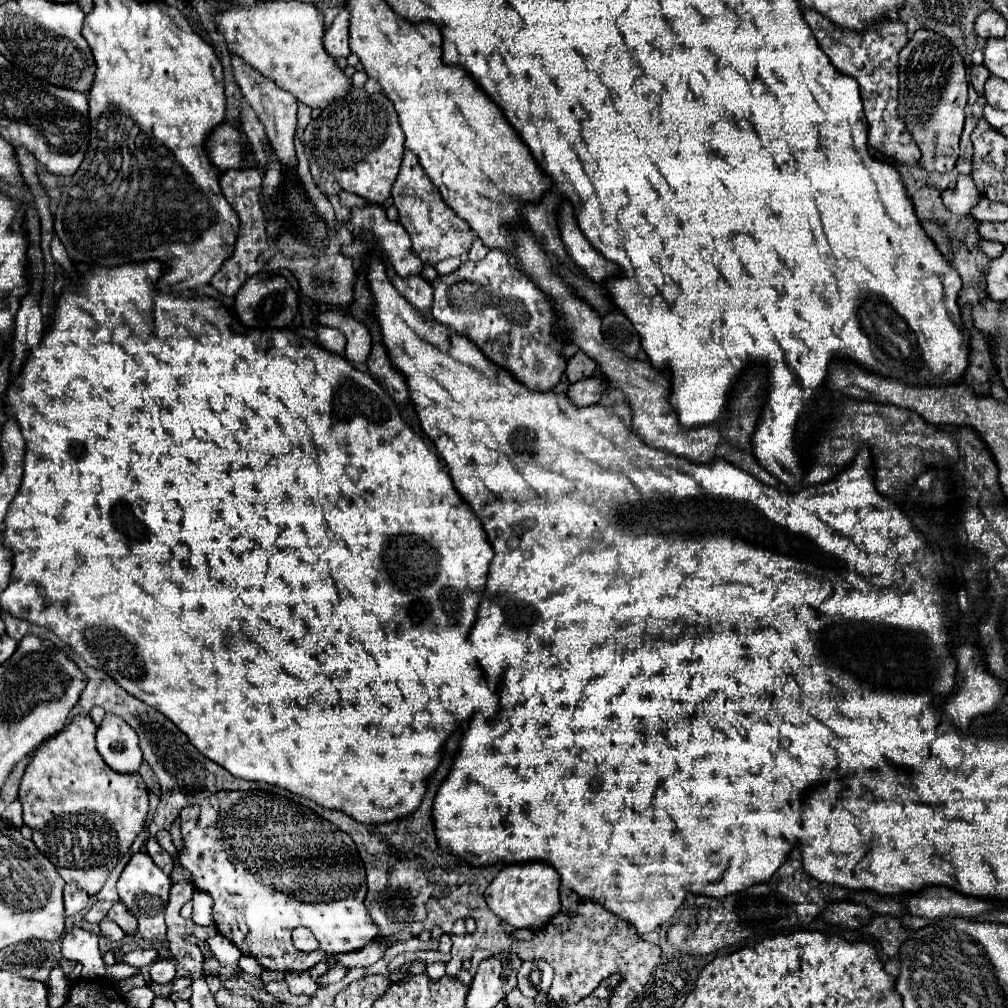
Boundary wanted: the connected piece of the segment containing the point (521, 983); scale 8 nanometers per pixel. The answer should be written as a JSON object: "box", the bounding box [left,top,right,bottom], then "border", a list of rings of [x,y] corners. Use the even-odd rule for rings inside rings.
{"box":[518,960,554,998],"border":[[[544,960],[524,962],[522,968],[518,970],[518,988],[524,996],[534,998],[552,986],[552,976],[554,976],[554,970],[548,962]]]}

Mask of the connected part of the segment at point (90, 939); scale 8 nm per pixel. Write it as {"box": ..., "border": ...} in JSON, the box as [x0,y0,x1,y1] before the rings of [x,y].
{"box":[62,926,106,980],"border":[[[78,926],[62,936],[62,956],[82,964],[81,978],[84,980],[100,978],[106,972],[106,964],[98,950],[98,936]]]}

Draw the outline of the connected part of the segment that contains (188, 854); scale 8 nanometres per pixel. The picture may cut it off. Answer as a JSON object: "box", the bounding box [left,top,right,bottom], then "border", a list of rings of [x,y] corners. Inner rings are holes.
{"box":[178,790,378,972],"border":[[[220,790],[214,792],[208,800],[194,804],[194,806],[186,806],[180,812],[180,828],[182,828],[182,838],[184,838],[184,850],[178,852],[178,864],[192,874],[192,884],[198,892],[206,892],[214,898],[214,924],[218,928],[218,932],[222,936],[226,936],[228,940],[232,940],[236,944],[236,948],[242,954],[250,954],[252,958],[256,958],[256,962],[266,968],[266,970],[278,970],[278,972],[306,972],[310,970],[314,964],[322,962],[324,956],[328,954],[344,954],[344,952],[352,952],[352,950],[360,950],[364,948],[368,942],[372,942],[378,936],[378,928],[372,924],[366,908],[364,908],[364,896],[366,896],[366,874],[364,874],[364,864],[362,858],[356,850],[354,840],[350,840],[340,828],[336,828],[332,822],[324,820],[322,816],[318,816],[314,810],[298,804],[298,806],[290,806],[288,802],[280,802],[274,806],[274,802],[270,802],[270,792],[264,790],[252,790],[252,796],[248,796],[248,800],[252,800],[252,844],[248,844],[248,840],[236,840],[236,844],[232,844],[232,836],[228,836],[228,832],[224,832],[224,824],[220,824],[220,814],[228,812],[228,808],[232,808],[232,804],[236,804],[236,800],[240,800],[240,790]],[[304,926],[308,928],[314,938],[318,940],[318,950],[314,952],[300,952],[294,948],[292,944],[292,930]]]}

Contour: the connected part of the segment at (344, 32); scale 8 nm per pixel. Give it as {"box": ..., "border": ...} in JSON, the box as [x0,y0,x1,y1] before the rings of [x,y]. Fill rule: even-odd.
{"box":[324,10,350,58],"border":[[[342,10],[336,20],[332,22],[332,26],[324,32],[324,50],[332,56],[332,58],[340,58],[340,56],[348,56],[350,48],[348,48],[348,12]]]}

